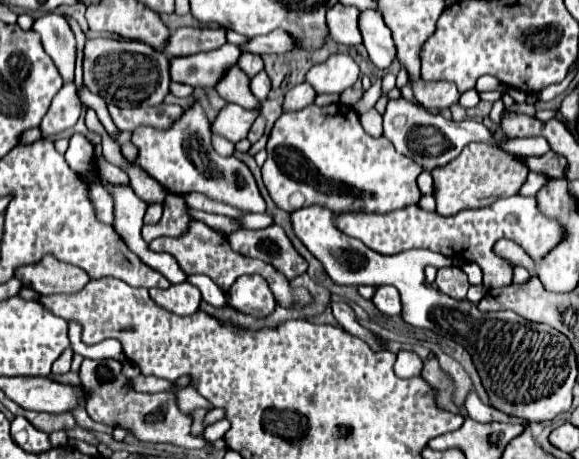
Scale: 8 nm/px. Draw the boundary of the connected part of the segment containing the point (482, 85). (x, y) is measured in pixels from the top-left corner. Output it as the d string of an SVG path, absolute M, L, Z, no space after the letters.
M485 75L485 77L479 77L479 79L477 79L475 89L477 89L479 93L481 93L481 91L503 91L503 85L501 85L495 77Z

